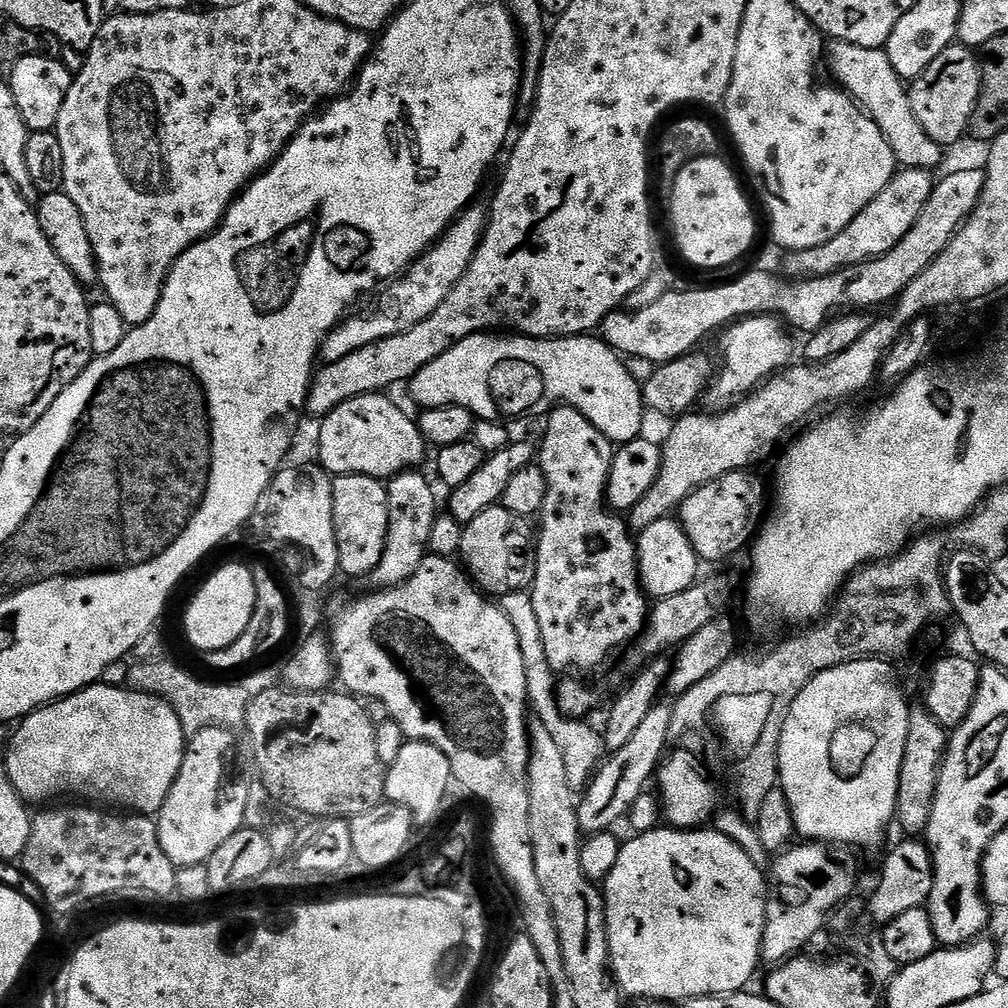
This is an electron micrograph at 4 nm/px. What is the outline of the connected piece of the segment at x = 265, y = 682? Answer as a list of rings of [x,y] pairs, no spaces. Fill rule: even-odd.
[[[157,658],[136,662],[131,665],[127,687],[133,692],[145,692],[151,696],[160,696],[178,714],[178,722],[182,722],[185,737],[197,736],[207,728],[222,727],[229,730],[243,729],[248,718],[248,707],[258,694],[277,687],[278,672],[272,668],[264,668],[253,676],[244,676],[233,684],[211,684],[208,680],[199,680],[192,672],[179,668],[172,660]]]

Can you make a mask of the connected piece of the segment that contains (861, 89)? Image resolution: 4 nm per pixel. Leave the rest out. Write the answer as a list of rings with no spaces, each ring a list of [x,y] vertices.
[[[837,40],[827,45],[826,64],[827,60],[829,70],[837,80],[833,81],[880,127],[900,168],[939,169],[942,146],[934,142],[934,138],[922,130],[918,118],[914,118],[905,81],[901,80],[894,66],[890,66],[890,58],[884,48],[863,48]]]

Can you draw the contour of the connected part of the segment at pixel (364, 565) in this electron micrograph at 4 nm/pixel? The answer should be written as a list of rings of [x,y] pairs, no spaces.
[[[346,474],[333,479],[332,489],[334,490],[334,538],[338,538],[340,572],[348,576],[371,577],[378,562],[382,562],[388,537],[388,489],[385,481],[358,474]]]

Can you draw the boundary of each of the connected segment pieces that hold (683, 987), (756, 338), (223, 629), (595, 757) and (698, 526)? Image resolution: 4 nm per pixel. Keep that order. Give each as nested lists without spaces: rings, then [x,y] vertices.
[[[652,828],[633,840],[625,839],[620,846],[618,862],[614,862],[614,870],[610,870],[608,879],[603,881],[602,895],[604,913],[608,919],[608,959],[612,961],[612,974],[623,995],[637,996],[640,1000],[691,1000],[693,996],[726,996],[749,987],[756,967],[762,964],[764,947],[764,927],[768,913],[768,882],[765,873],[760,873],[752,856],[740,844],[735,844],[728,836],[720,832],[704,832],[708,830],[689,830],[687,828]]]
[[[761,314],[741,319],[723,333],[725,336],[720,340],[720,356],[724,359],[724,369],[715,373],[708,386],[704,402],[709,409],[731,407],[737,400],[743,400],[748,393],[756,391],[769,376],[775,376],[781,368],[793,363],[792,340],[784,336],[784,328],[785,321],[771,314]]]
[[[224,564],[200,589],[196,597],[188,604],[184,612],[184,636],[197,648],[201,654],[217,652],[242,638],[242,630],[250,626],[250,618],[254,614],[254,602],[256,601],[256,587],[252,577],[252,569],[244,564]]]
[[[527,591],[506,594],[502,597],[502,607],[514,634],[518,634],[518,646],[522,650],[522,662],[526,666],[526,694],[535,717],[554,737],[558,750],[562,750],[562,759],[566,761],[566,775],[570,777],[570,786],[577,790],[588,787],[588,781],[596,774],[606,756],[604,737],[601,729],[591,728],[584,718],[565,716],[556,700],[557,673],[553,672],[550,662],[546,662],[546,646],[542,646],[542,629],[538,626],[538,617],[534,612],[534,602]]]
[[[751,471],[731,472],[706,486],[694,490],[678,510],[678,519],[690,546],[694,546],[701,561],[724,560],[732,556],[740,547],[753,539],[762,517],[764,508],[764,484]]]

